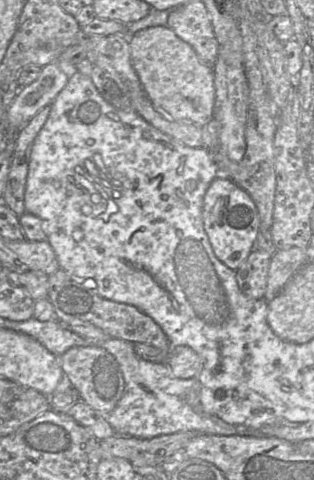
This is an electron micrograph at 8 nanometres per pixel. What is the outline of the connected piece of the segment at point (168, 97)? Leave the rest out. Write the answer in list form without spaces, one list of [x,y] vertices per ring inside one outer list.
[[[164,25],[138,31],[129,35],[129,47],[132,65],[142,89],[159,112],[172,120],[190,121],[199,126],[204,126],[214,117],[214,70],[204,65],[191,45],[180,39],[173,30]]]

